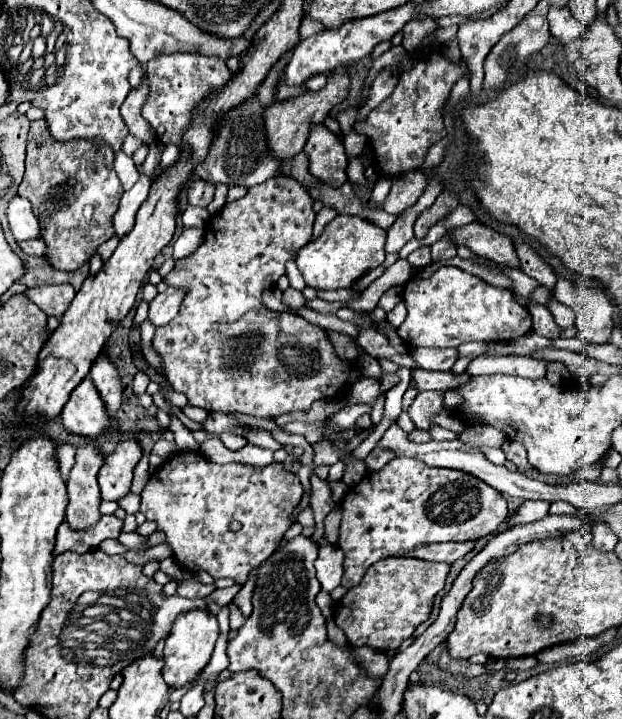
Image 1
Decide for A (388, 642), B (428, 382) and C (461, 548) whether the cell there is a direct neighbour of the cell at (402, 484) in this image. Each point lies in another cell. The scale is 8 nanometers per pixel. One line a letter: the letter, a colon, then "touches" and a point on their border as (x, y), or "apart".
A: touches (374, 563)
B: apart
C: touches (439, 542)

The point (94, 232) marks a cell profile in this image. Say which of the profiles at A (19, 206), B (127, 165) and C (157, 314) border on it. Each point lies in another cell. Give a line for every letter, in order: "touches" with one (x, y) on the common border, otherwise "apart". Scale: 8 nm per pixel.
A: touches (33, 212)
B: touches (116, 173)
C: apart

